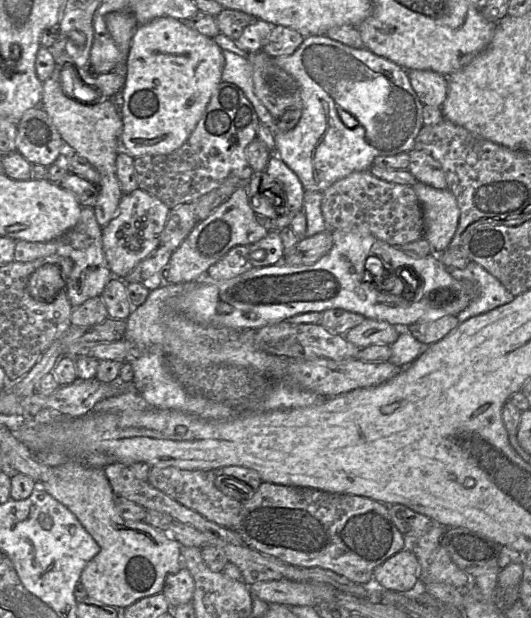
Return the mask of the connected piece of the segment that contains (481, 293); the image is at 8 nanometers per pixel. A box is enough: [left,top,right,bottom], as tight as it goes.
[448,261,515,322]

